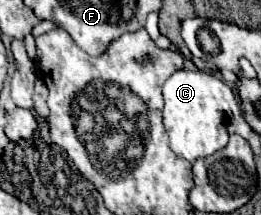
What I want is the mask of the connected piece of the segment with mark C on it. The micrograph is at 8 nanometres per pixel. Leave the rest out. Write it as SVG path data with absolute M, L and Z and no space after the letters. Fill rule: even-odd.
M175 71L163 85L163 97L163 125L167 129L171 149L187 161L195 161L223 149L229 135L235 133L235 127L241 121L241 109L231 87L205 71Z

